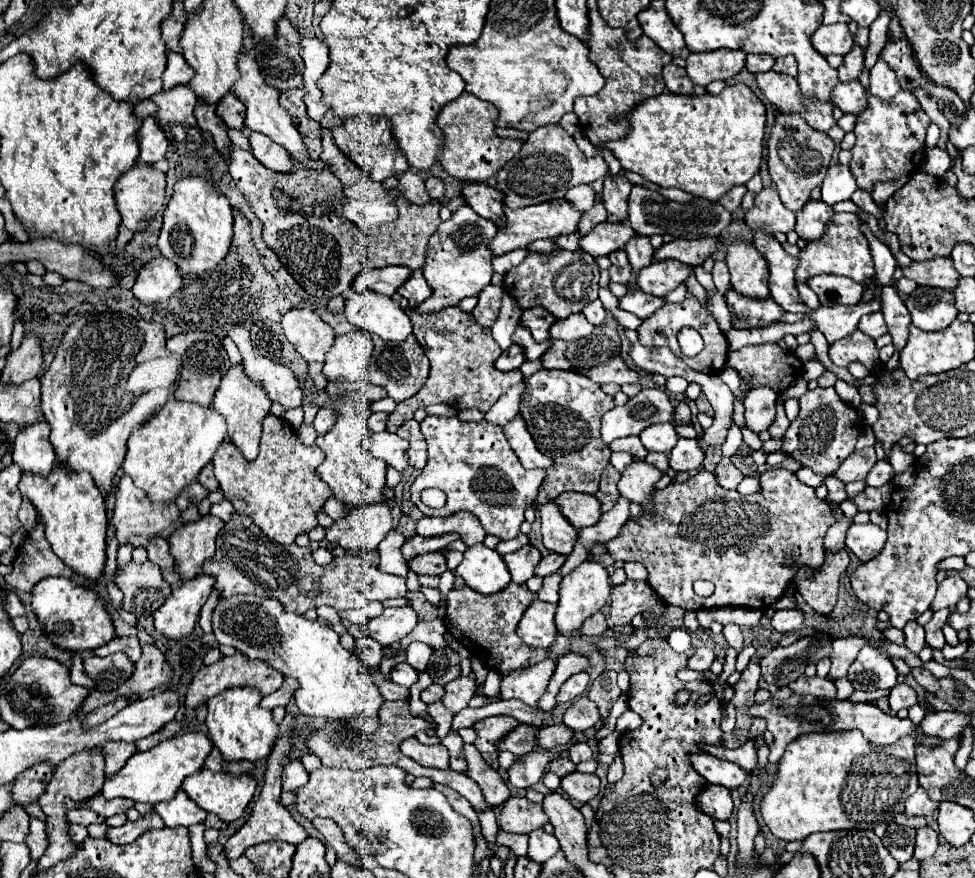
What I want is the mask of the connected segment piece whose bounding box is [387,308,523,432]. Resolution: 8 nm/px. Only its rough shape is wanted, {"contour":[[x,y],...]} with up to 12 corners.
{"contour":[[407,310],[431,360],[421,392],[389,414],[397,432],[417,408],[487,412],[521,370],[471,312]]}

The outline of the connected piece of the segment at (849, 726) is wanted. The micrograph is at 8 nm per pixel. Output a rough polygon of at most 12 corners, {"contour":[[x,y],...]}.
{"contour":[[791,694],[751,704],[773,734],[769,762],[809,732],[861,730],[877,746],[917,726],[875,704]]}

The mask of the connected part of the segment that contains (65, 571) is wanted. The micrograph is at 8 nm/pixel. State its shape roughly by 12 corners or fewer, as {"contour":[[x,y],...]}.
{"contour":[[43,524],[17,548],[5,582],[31,592],[49,576],[75,572],[53,554]]}

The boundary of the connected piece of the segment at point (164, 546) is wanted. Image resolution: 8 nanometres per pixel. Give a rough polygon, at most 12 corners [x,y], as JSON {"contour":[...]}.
{"contour":[[151,538],[149,560],[173,588],[181,584],[165,538]]}

